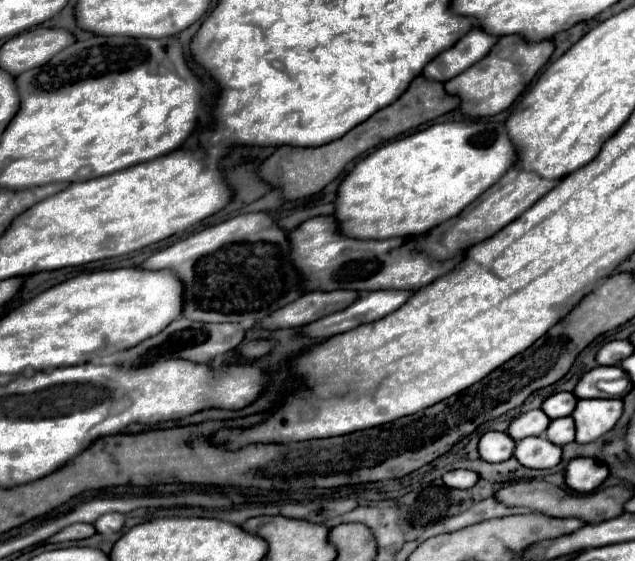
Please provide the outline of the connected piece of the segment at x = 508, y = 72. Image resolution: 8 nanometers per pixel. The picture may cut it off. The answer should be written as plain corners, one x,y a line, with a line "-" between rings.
502,37
496,41
496,45
490,49
490,53
474,63
470,69
460,73
458,77
444,83
444,91
448,95
454,95
460,99
458,109
466,117
490,117
504,109
508,109
516,97
530,85
530,81
536,77
536,73
546,65
554,51
552,41
540,41
540,43
526,43
522,37

